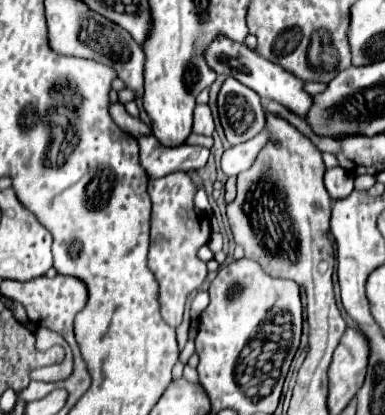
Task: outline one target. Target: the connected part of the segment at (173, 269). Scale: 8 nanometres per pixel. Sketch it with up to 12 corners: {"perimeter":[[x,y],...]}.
{"perimeter":[[185,172],[151,178],[149,270],[163,320],[207,276],[209,222]]}

